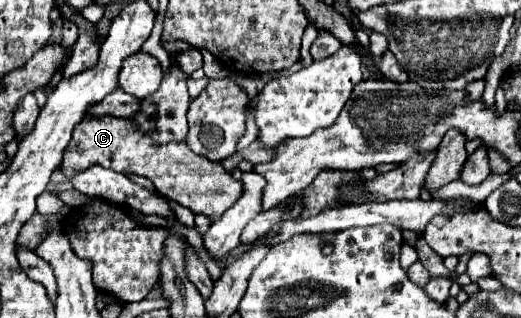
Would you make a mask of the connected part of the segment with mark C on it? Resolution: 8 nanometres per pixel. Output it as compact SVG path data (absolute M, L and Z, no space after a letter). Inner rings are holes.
M89 114L87 118L83 118L83 122L73 132L73 138L65 150L59 170L63 172L63 176L71 178L95 164L111 168L113 172L125 176L145 176L153 182L155 190L163 198L169 198L171 202L189 208L193 214L205 214L207 218L211 218L211 222L219 220L223 212L229 210L241 198L243 192L241 182L227 174L219 164L193 154L185 142L169 142L155 146L155 142L145 132L141 132L133 120L115 118L109 114Z

